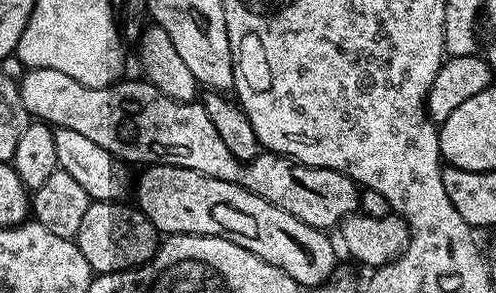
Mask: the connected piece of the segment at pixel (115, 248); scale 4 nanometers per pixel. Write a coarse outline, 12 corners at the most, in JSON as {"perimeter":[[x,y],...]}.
{"perimeter":[[92,201],[74,242],[95,274],[143,266],[161,235],[134,205]]}

